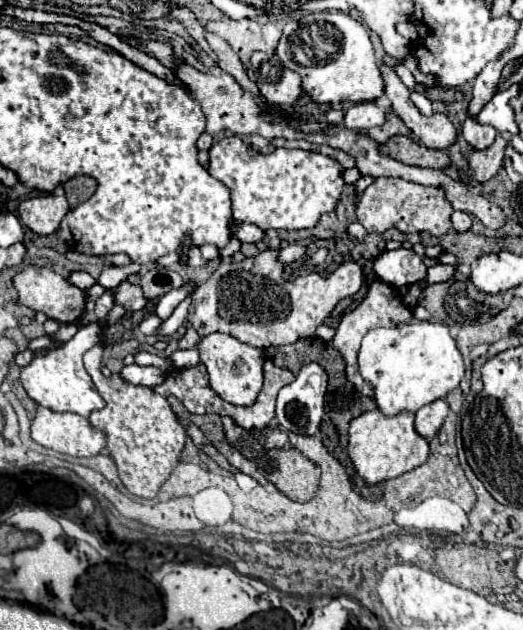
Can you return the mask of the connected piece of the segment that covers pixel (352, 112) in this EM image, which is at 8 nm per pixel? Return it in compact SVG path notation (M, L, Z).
M356 103L350 105L344 113L344 127L368 131L384 123L384 111L376 103Z

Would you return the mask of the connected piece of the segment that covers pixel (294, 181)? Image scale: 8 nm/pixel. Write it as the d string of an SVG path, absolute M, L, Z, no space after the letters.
M224 137L210 149L210 167L208 173L222 181L230 189L232 199L232 217L242 223L254 223L260 229L306 229L314 227L322 213L334 209L336 201L340 199L344 179L342 167L334 163L334 159L316 153L316 151L302 151L302 149L276 149L272 155L260 155L250 149L240 137Z

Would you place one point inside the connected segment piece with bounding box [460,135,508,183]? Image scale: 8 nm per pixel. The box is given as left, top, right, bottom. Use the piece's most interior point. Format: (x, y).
(482, 165)

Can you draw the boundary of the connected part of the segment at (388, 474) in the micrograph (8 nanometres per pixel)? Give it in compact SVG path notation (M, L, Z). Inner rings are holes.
M378 409L366 411L350 423L348 433L350 433L350 443L348 443L350 461L356 473L370 487L420 467L422 463L426 463L430 453L428 441L416 433L414 417L408 411L402 411L402 415L396 415L394 419L386 419L386 415L382 415Z

